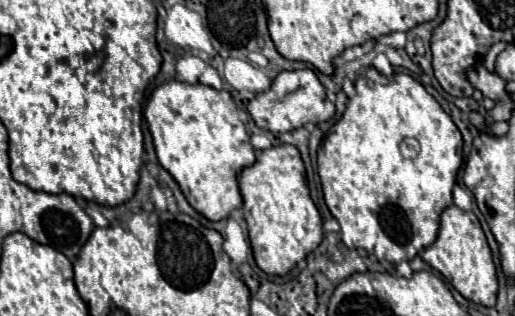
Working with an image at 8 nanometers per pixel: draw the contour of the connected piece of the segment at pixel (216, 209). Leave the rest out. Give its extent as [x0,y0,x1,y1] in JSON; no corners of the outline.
[145,81,255,221]

